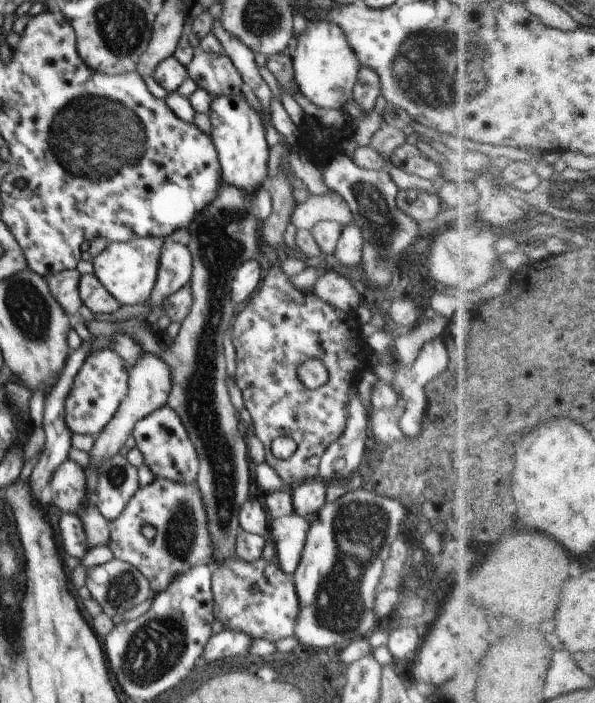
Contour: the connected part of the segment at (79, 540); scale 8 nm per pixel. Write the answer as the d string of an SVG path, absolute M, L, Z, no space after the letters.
M63 512L58 526L60 527L60 540L62 540L64 550L70 556L74 556L80 561L83 560L90 546L88 546L88 540L86 540L82 520L78 518L77 514Z

